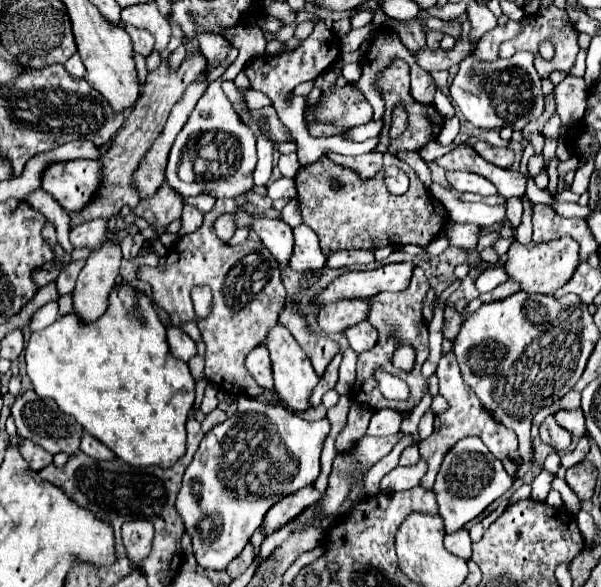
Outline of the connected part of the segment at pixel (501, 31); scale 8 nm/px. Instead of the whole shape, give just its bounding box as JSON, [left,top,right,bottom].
[474,20,520,60]

